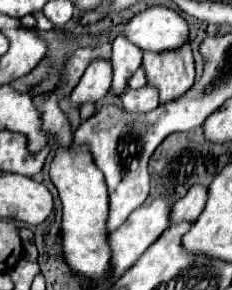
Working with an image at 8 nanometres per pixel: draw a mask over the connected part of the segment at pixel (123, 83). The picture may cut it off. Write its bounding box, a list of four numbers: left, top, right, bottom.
[111,35,143,95]

